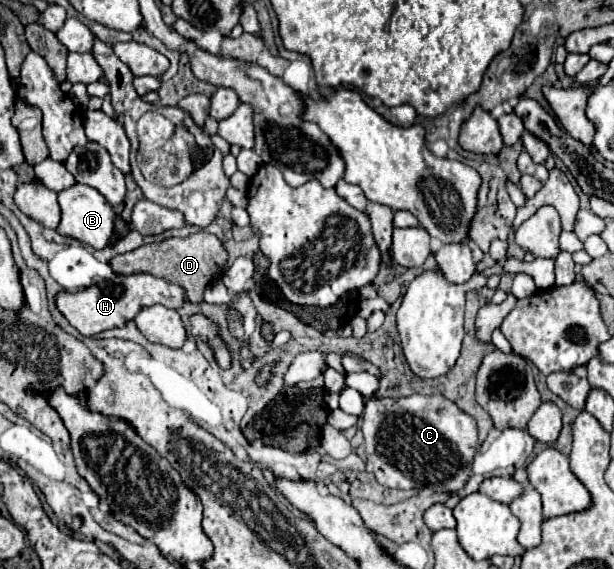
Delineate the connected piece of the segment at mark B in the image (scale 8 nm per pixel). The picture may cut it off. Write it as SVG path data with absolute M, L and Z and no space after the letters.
M76 183L58 193L58 203L60 203L60 211L62 211L62 221L56 231L60 235L68 235L72 239L88 243L94 249L104 249L108 245L112 231L114 231L114 209L96 189Z

